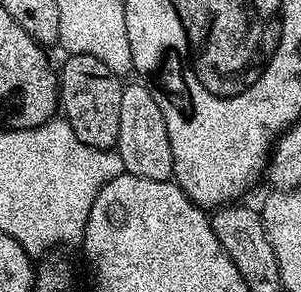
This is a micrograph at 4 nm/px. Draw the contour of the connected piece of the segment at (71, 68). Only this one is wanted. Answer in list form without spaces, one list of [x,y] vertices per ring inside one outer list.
[[[69,54],[66,62],[59,66],[59,106],[63,118],[74,129],[75,136],[85,145],[101,150],[112,150],[119,140],[119,100],[121,99],[122,79],[107,64],[95,60],[95,56]]]

